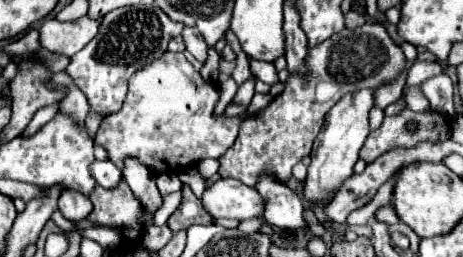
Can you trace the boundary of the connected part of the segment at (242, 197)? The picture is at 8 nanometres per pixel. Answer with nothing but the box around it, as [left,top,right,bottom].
[202,179,264,221]

